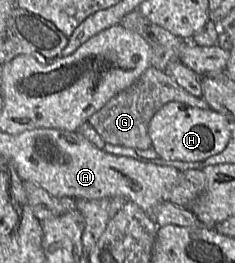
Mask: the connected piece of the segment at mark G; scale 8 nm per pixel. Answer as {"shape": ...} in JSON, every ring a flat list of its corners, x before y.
{"shape":[[153,66,147,68,142,75,127,89,116,94,101,109,88,119,105,143,135,150,148,149,152,146,148,134,148,126,155,113,168,102,180,102,186,105,209,109,202,97,195,97,178,85,169,75]]}

